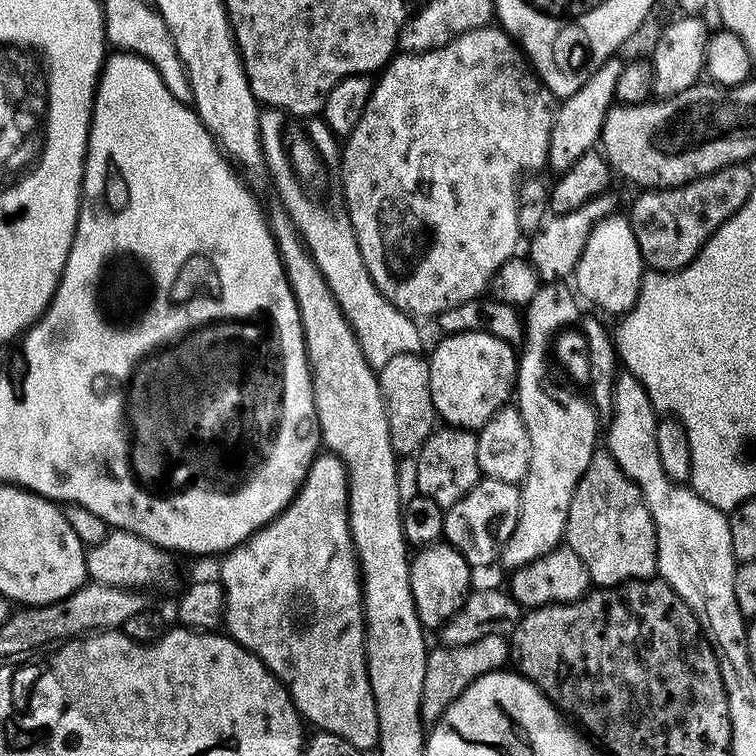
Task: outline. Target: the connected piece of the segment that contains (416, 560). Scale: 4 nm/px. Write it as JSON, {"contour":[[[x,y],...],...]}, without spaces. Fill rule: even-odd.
{"contour":[[[447,542],[426,546],[411,557],[408,566],[410,594],[414,594],[416,613],[425,629],[443,628],[445,622],[462,607],[473,587],[472,575],[472,565],[466,562],[466,558],[462,558],[462,554],[458,554],[453,544]]]}

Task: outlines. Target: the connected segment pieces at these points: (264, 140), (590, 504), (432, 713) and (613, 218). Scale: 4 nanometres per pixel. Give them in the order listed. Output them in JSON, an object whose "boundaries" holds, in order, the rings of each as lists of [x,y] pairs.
{"boundaries":[[[[264,110],[260,113],[260,145],[264,151],[267,175],[270,180],[272,176],[276,196],[280,199],[279,207],[287,212],[294,226],[300,231],[304,245],[325,279],[326,286],[330,288],[330,294],[334,296],[334,302],[348,320],[366,362],[373,370],[379,370],[398,354],[419,353],[420,328],[416,325],[419,323],[408,313],[398,310],[382,295],[378,286],[374,286],[366,270],[366,262],[362,262],[358,238],[354,234],[347,211],[335,212],[334,209],[319,204],[314,197],[308,196],[309,189],[301,184],[294,174],[288,161],[284,120],[285,117],[275,110]]],[[[606,450],[592,453],[582,478],[576,484],[564,523],[563,543],[570,550],[574,550],[578,558],[582,558],[593,585],[613,588],[614,585],[625,584],[628,580],[650,580],[657,575],[656,527],[650,510],[638,485],[620,469],[618,462],[614,462],[614,458]]],[[[490,634],[490,638],[478,638],[478,642],[459,644],[453,648],[436,646],[429,651],[426,662],[426,678],[422,682],[422,702],[420,703],[420,719],[431,726],[439,720],[442,713],[459,696],[471,686],[475,680],[491,672],[499,672],[509,663],[510,640],[508,636]]],[[[615,212],[595,224],[572,278],[576,280],[575,291],[583,301],[586,299],[600,309],[620,316],[628,312],[637,300],[645,271],[646,265],[638,250],[632,224],[625,215]]]]}

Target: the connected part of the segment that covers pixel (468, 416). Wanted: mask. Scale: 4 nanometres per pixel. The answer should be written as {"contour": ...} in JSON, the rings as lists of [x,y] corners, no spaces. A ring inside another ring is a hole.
{"contour":[[[459,332],[444,336],[441,344],[427,357],[430,370],[430,398],[434,398],[434,410],[445,425],[454,428],[479,430],[499,408],[509,403],[516,383],[518,352],[502,338],[494,338],[489,332]]]}

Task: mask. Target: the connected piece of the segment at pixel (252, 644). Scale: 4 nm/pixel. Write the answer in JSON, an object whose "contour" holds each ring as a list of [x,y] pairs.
{"contour":[[[331,454],[317,455],[312,465],[308,468],[308,476],[300,485],[300,490],[292,503],[275,516],[263,528],[260,528],[249,536],[243,544],[232,549],[223,557],[220,564],[218,579],[221,588],[224,589],[224,619],[223,627],[227,635],[237,640],[243,648],[252,649],[261,662],[279,678],[280,683],[287,688],[292,701],[296,703],[296,709],[301,717],[309,725],[315,726],[321,732],[338,734],[338,738],[346,738],[354,746],[362,750],[375,749],[380,743],[378,738],[378,710],[374,706],[374,694],[370,690],[370,678],[368,677],[368,663],[364,657],[364,605],[362,603],[362,581],[360,569],[356,559],[356,549],[352,546],[352,535],[348,529],[348,472],[344,469],[344,463],[339,456]]]}

